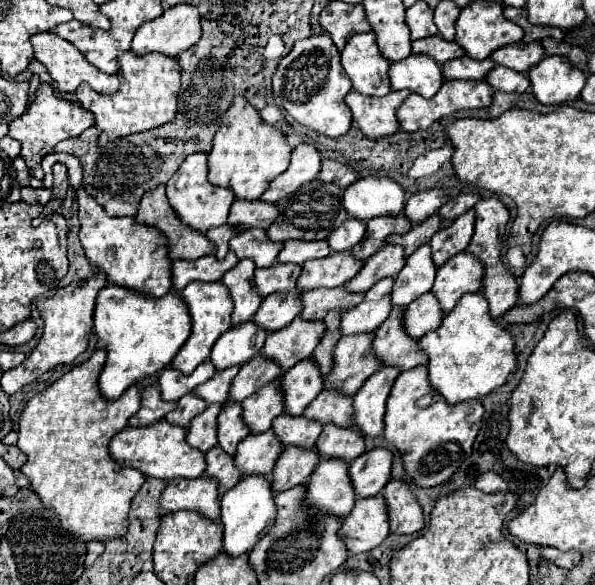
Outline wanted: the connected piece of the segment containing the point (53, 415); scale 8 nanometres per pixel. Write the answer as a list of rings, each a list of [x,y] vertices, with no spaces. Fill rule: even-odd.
[[[100,348],[90,356],[90,360],[86,360],[80,366],[74,366],[52,386],[30,398],[18,422],[20,438],[16,446],[28,456],[28,462],[22,466],[22,472],[30,478],[32,490],[40,496],[46,508],[52,508],[58,514],[64,530],[72,532],[74,536],[86,542],[92,540],[106,542],[110,538],[118,538],[126,534],[130,502],[146,480],[142,472],[134,468],[118,466],[108,452],[108,444],[112,436],[124,430],[128,426],[130,416],[136,414],[140,406],[140,390],[134,384],[120,396],[120,400],[106,400],[98,390],[98,378],[104,368],[104,362],[106,362],[106,352]]]

